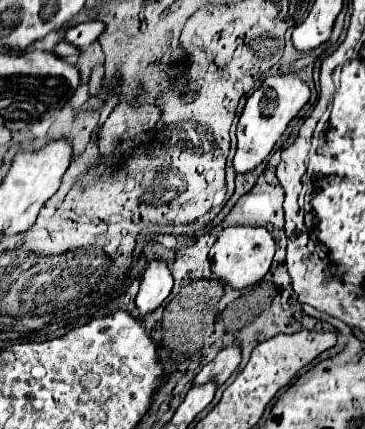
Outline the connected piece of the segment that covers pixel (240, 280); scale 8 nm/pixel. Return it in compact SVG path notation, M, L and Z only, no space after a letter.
M227 227L219 235L217 243L209 251L211 271L215 277L225 281L231 289L241 291L245 287L257 285L271 267L275 255L275 241L263 227Z

